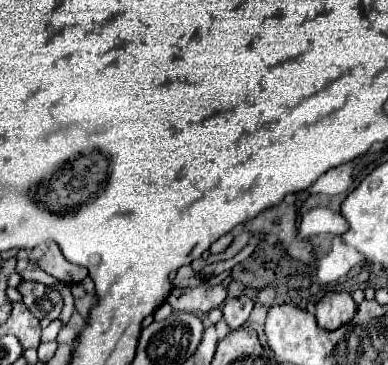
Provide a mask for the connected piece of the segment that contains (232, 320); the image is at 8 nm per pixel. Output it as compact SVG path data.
M247 295L227 299L223 305L223 319L231 329L239 329L249 319L251 309L253 309L253 299Z

